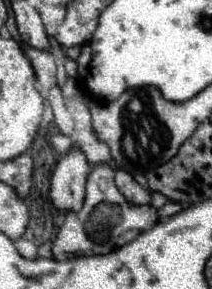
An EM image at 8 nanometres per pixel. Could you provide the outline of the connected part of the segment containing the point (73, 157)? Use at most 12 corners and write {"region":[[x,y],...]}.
{"region":[[74,148],[54,168],[50,200],[78,212],[90,164]]}

